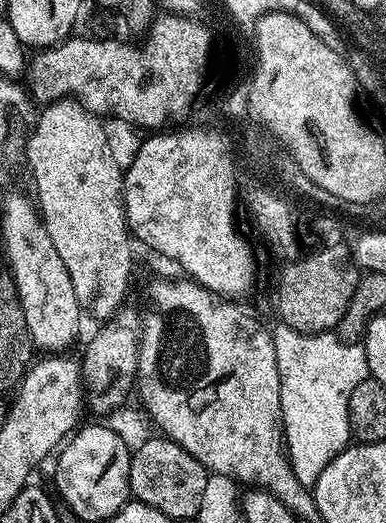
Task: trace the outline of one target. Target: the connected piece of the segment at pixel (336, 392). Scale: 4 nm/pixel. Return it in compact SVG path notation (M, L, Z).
M278 323L272 329L275 343L276 367L279 368L281 436L284 438L284 453L289 458L290 469L305 487L312 487L320 479L320 471L336 459L351 444L350 396L360 383L370 377L370 368L365 348L361 344L345 345L334 338L333 332L301 333L292 327Z

